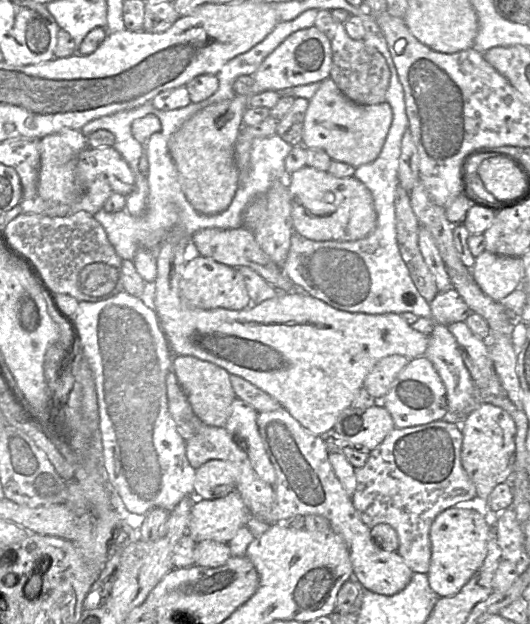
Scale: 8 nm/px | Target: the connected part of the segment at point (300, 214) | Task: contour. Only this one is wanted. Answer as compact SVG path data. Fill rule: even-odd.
M305 166L288 177L294 233L314 241L356 241L376 227L377 214L371 192L353 177L338 178Z

